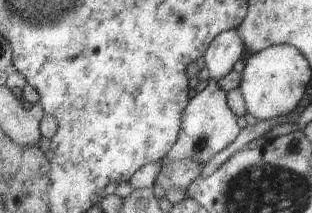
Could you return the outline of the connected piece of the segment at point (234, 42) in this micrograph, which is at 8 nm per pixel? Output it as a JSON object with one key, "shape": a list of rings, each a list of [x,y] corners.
{"shape":[[[236,28],[218,34],[209,44],[204,55],[210,77],[218,80],[228,74],[228,71],[233,69],[234,63],[242,58],[244,50],[246,50],[244,41]]]}

